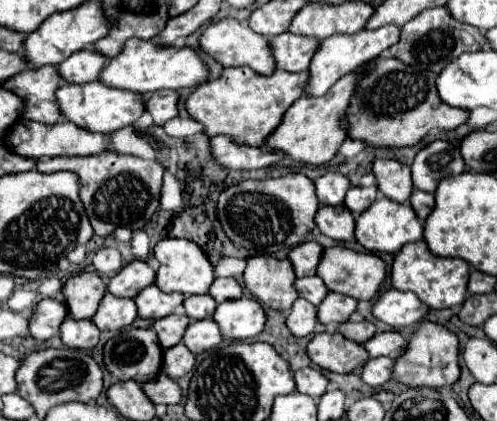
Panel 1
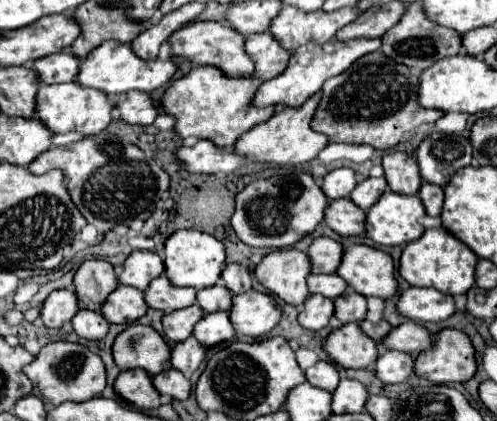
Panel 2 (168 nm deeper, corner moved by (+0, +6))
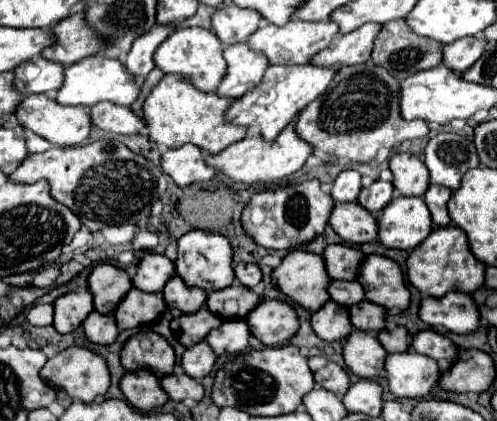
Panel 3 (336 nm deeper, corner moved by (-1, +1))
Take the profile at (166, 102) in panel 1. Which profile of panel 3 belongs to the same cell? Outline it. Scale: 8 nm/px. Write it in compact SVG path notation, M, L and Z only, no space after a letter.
M99 102L89 108L93 126L113 134L137 134L145 128L145 120L135 116L129 106L117 106L113 102Z

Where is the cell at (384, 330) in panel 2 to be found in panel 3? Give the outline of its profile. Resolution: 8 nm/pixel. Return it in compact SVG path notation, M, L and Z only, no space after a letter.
M395 326L391 330L387 328L379 330L377 340L387 352L405 352L409 348L409 332L403 326Z

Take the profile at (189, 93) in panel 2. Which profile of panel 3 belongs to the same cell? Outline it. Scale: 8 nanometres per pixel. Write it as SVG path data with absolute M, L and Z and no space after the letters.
M173 74L165 76L143 104L149 138L163 148L181 148L183 144L191 142L209 154L219 154L229 144L247 136L245 126L233 126L231 122L225 122L225 110L229 110L229 102L235 102L235 98L219 98L215 92L197 90L187 78Z

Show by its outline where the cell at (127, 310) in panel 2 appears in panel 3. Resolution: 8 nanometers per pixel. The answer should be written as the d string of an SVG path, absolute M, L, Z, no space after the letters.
M131 288L125 294L125 298L117 304L115 322L121 330L139 328L157 320L163 314L163 310L165 310L165 304L161 300L161 292L145 294L137 288Z

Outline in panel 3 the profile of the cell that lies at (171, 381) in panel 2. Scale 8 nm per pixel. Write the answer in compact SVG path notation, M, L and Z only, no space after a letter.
M179 374L179 376L163 376L161 378L161 388L167 392L167 396L175 402L181 402L183 398L191 398L195 402L199 402L203 398L203 386L189 378L187 374Z

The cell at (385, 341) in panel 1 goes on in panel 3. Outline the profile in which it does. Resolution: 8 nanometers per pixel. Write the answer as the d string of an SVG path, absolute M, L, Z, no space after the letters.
M421 330L421 332L413 334L411 342L409 342L409 350L429 356L441 364L453 362L457 356L455 344L449 338L433 332L433 330Z

